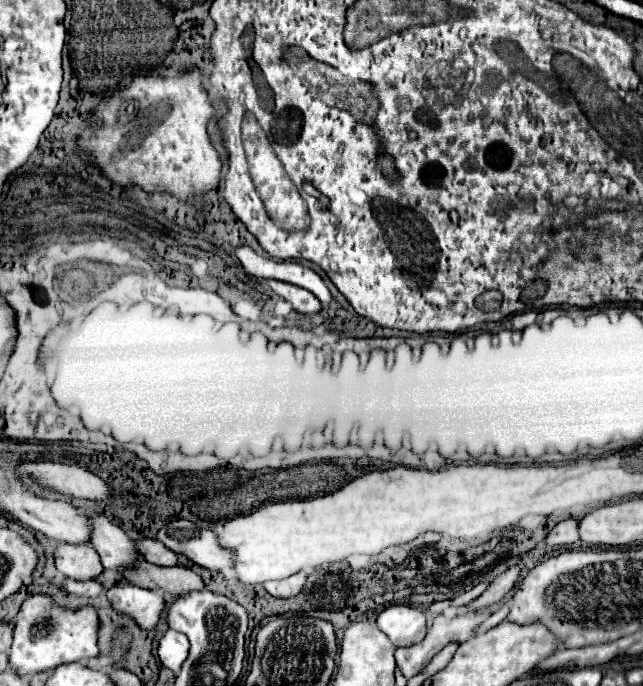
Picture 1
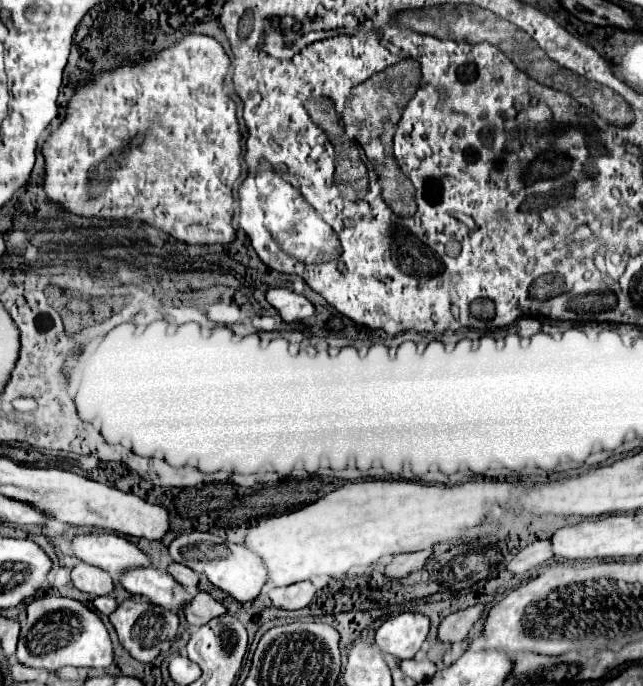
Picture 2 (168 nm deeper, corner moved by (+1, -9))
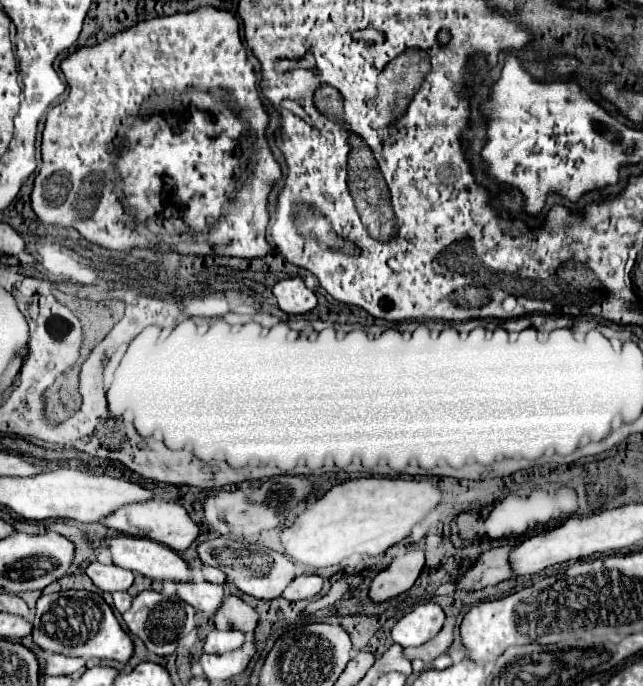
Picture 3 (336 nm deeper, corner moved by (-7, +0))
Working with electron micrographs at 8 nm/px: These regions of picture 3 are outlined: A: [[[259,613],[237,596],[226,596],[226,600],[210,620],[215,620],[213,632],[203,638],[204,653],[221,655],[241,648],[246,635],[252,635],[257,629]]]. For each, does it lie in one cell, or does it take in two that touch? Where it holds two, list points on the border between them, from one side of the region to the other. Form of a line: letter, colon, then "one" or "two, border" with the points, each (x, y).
A: two, border (213, 628), (221, 630), (235, 629), (246, 634)

